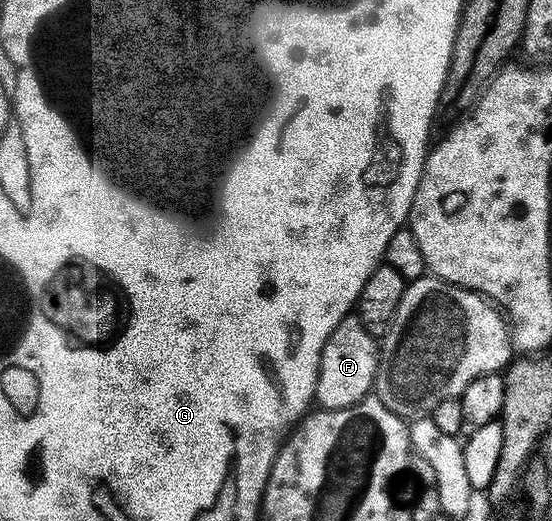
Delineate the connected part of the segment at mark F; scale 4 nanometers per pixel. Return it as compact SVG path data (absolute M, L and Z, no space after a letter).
M366 328L346 329L336 332L327 340L327 348L323 350L323 357L319 361L319 378L315 384L314 400L319 409L353 407L368 396L375 385L376 368L381 361L376 339L374 341L366 333Z

